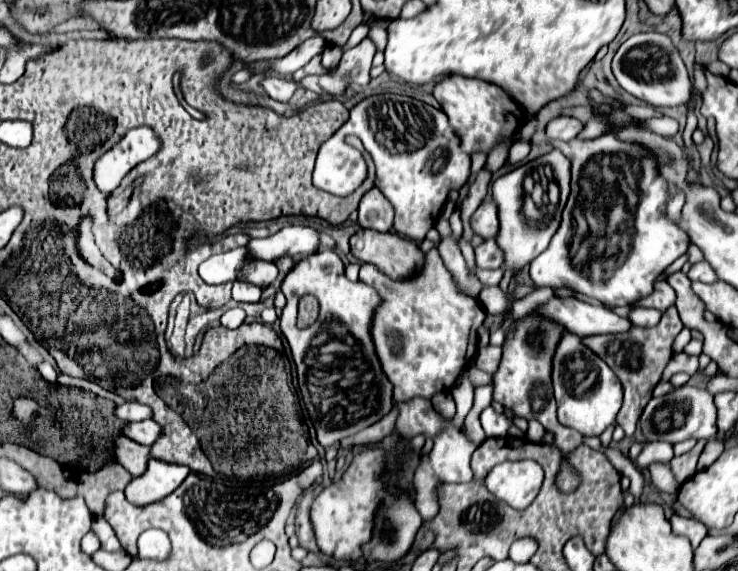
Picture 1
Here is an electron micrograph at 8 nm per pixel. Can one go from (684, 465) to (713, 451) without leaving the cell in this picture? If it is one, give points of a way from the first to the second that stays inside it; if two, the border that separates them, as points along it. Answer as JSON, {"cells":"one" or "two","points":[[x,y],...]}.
{"cells":"two","points":[[698,471],[700,455],[702,454],[702,451],[704,451],[706,445],[710,441]]}

